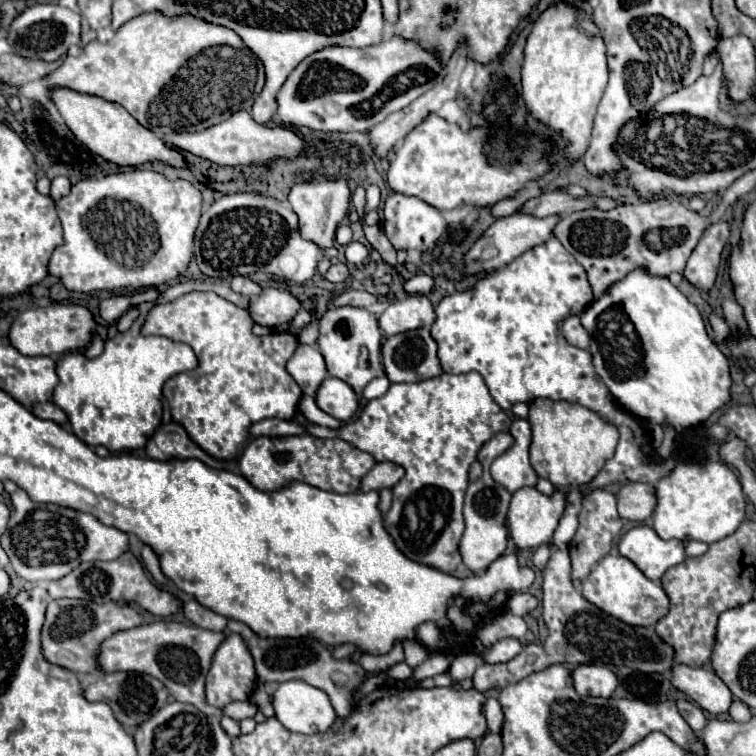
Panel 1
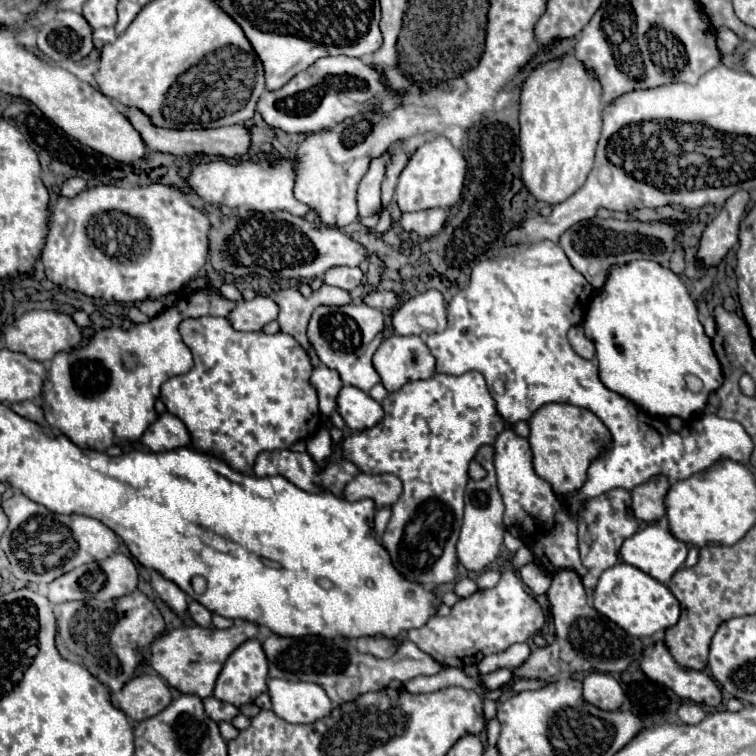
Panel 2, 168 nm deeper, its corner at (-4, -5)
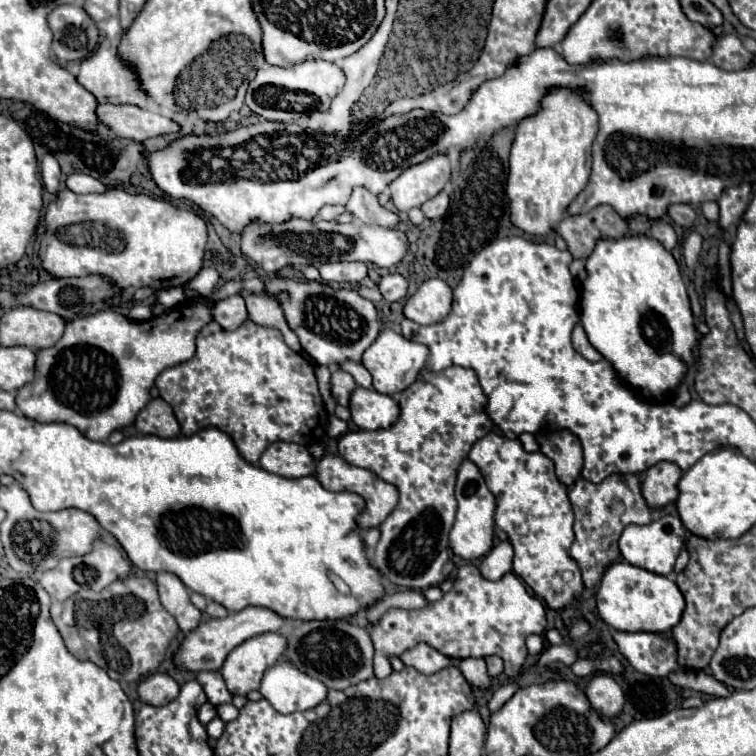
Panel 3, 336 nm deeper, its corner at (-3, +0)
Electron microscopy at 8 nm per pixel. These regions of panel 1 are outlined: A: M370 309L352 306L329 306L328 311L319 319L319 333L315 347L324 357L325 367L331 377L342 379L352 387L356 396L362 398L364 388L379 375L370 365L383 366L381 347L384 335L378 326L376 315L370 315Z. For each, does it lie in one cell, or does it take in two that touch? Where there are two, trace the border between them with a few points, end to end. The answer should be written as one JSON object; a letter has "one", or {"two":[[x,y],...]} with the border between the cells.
{"A":"one"}

